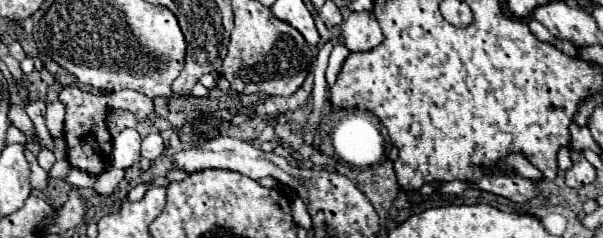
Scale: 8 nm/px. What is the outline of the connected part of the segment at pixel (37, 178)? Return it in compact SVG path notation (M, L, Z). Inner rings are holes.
M25 147L25 159L29 161L29 165L31 165L31 185L33 185L33 189L43 189L45 185L47 185L47 171L43 171L39 165L37 165L37 161L35 161L35 155Z

